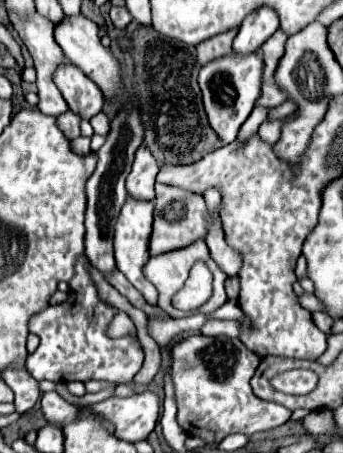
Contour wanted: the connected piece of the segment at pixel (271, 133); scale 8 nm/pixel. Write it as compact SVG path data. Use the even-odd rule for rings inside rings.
M284 121L262 123L260 129L258 129L258 137L260 137L264 143L268 143L268 145L276 143L276 141L278 141L278 135L280 135L280 127L282 127L282 123L284 123Z

